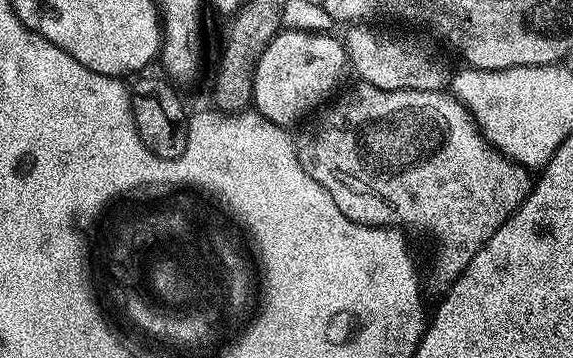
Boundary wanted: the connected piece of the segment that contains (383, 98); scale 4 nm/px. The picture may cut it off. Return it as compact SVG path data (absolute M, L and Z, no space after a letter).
M359 83L356 89L351 89L348 93L341 93L326 107L320 108L302 126L304 129L300 131L299 137L297 133L295 150L301 159L301 167L305 167L305 171L309 171L309 175L313 175L313 179L317 179L317 183L321 183L321 187L325 187L325 191L329 191L329 195L333 195L333 199L341 207L344 215L357 223L384 227L420 225L423 229L435 229L436 235L443 240L443 246L439 249L439 269L443 273L448 273L448 278L454 279L458 277L465 266L473 259L473 255L477 255L477 251L481 251L481 247L485 243L489 243L489 239L493 239L496 231L515 214L516 207L531 194L533 177L527 166L518 165L513 160L502 155L496 155L491 146L477 132L476 126L473 124L466 108L448 96L446 92L434 93L433 91L417 91L416 89L389 91L381 87Z

